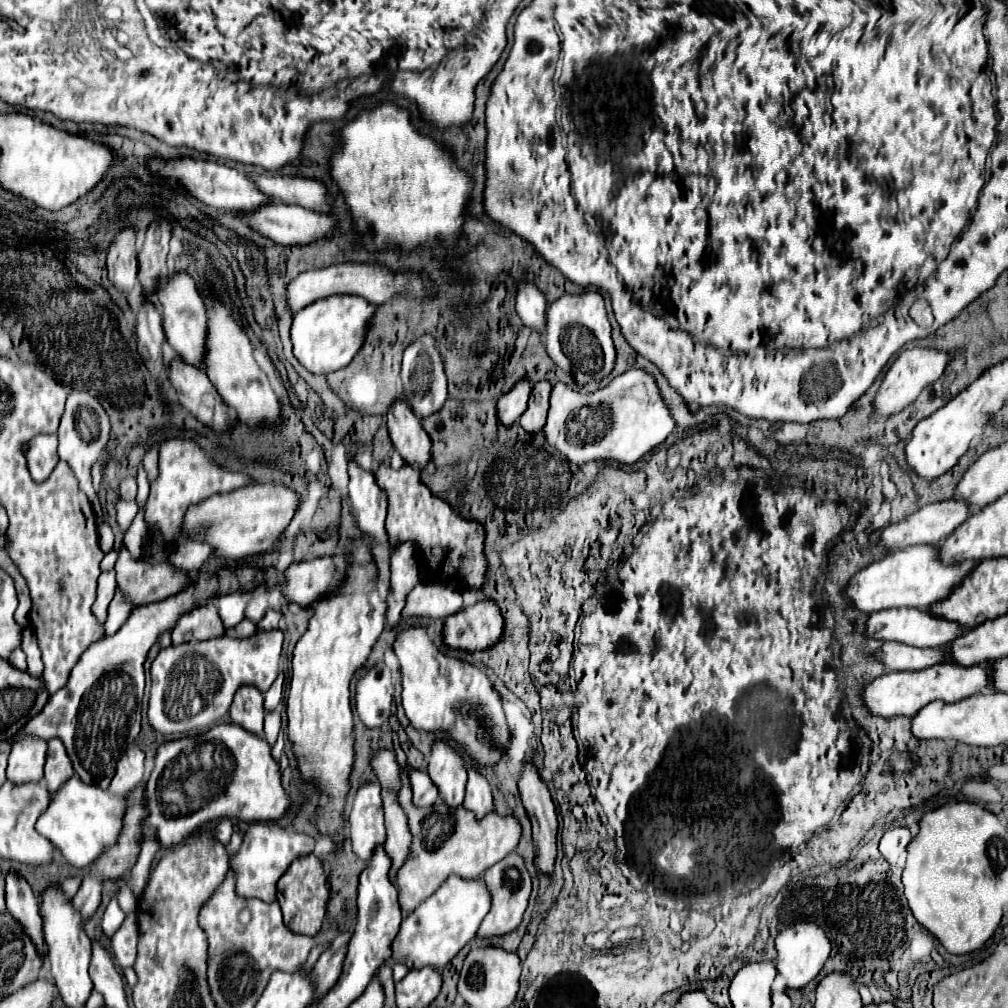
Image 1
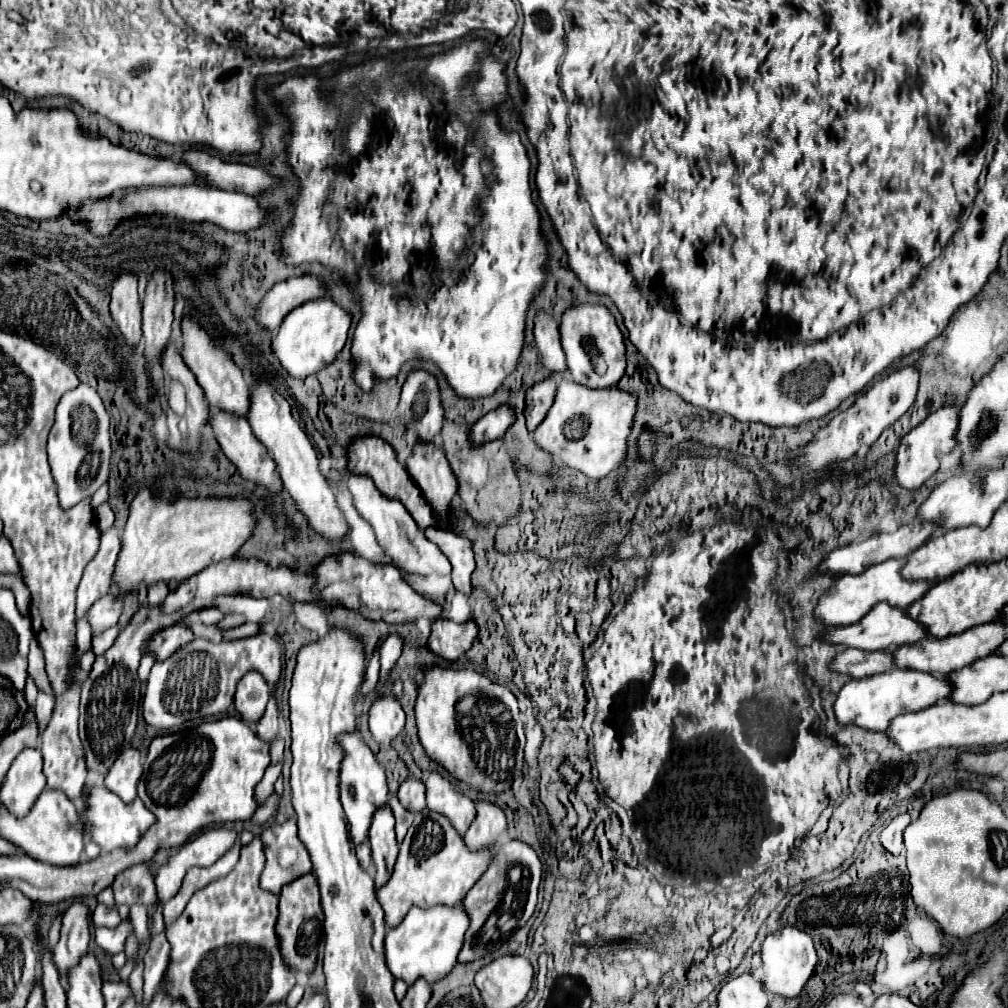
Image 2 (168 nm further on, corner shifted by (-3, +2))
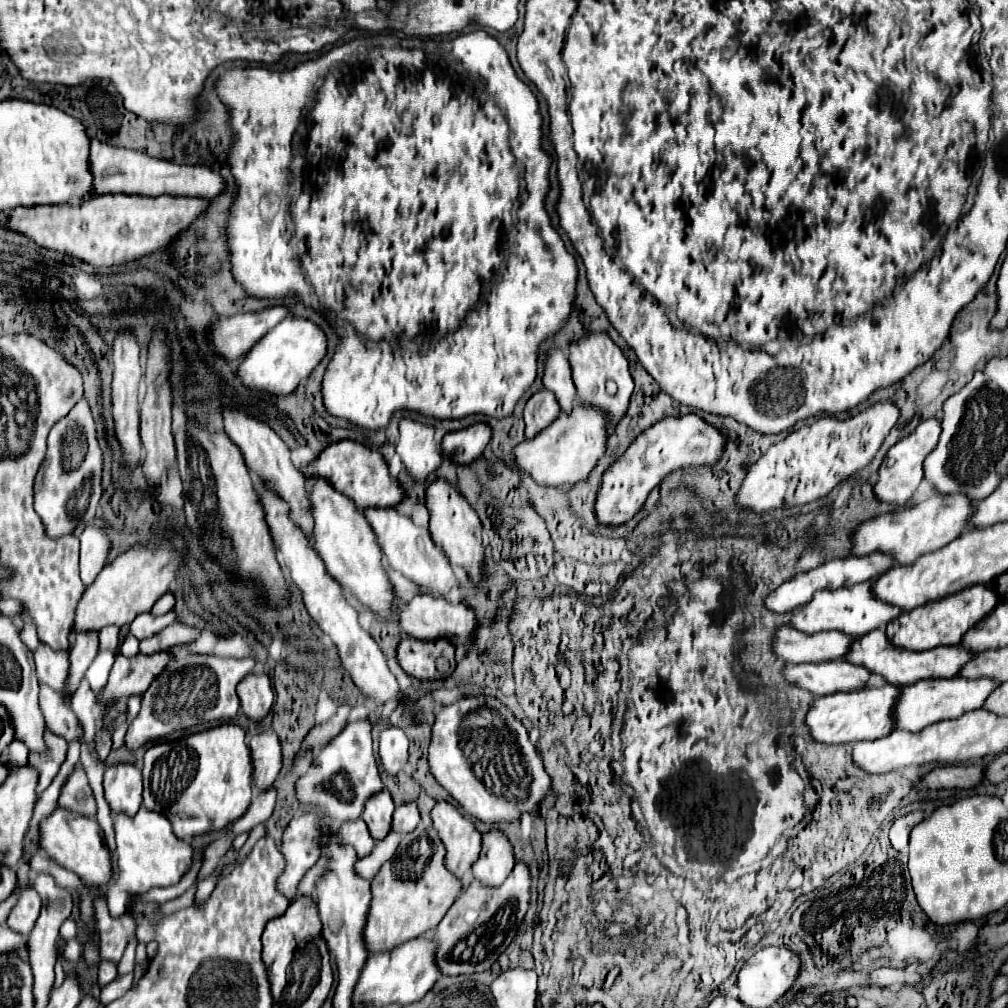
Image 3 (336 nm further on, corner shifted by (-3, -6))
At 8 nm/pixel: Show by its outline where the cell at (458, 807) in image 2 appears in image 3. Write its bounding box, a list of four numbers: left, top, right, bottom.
[430,799,480,881]

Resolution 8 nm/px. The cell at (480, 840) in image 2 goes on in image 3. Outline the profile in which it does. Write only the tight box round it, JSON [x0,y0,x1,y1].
[472,829,514,885]

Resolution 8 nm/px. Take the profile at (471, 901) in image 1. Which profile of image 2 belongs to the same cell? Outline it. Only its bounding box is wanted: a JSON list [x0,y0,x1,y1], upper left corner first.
[384,905,470,985]

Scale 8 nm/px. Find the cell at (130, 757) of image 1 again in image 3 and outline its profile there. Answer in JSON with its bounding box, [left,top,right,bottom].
[104,763,142,815]

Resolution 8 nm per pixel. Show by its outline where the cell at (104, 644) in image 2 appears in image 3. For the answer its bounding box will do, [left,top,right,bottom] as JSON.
[86,649,114,689]

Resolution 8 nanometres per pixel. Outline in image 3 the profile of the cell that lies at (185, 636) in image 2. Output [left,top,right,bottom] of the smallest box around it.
[100,651,172,705]

